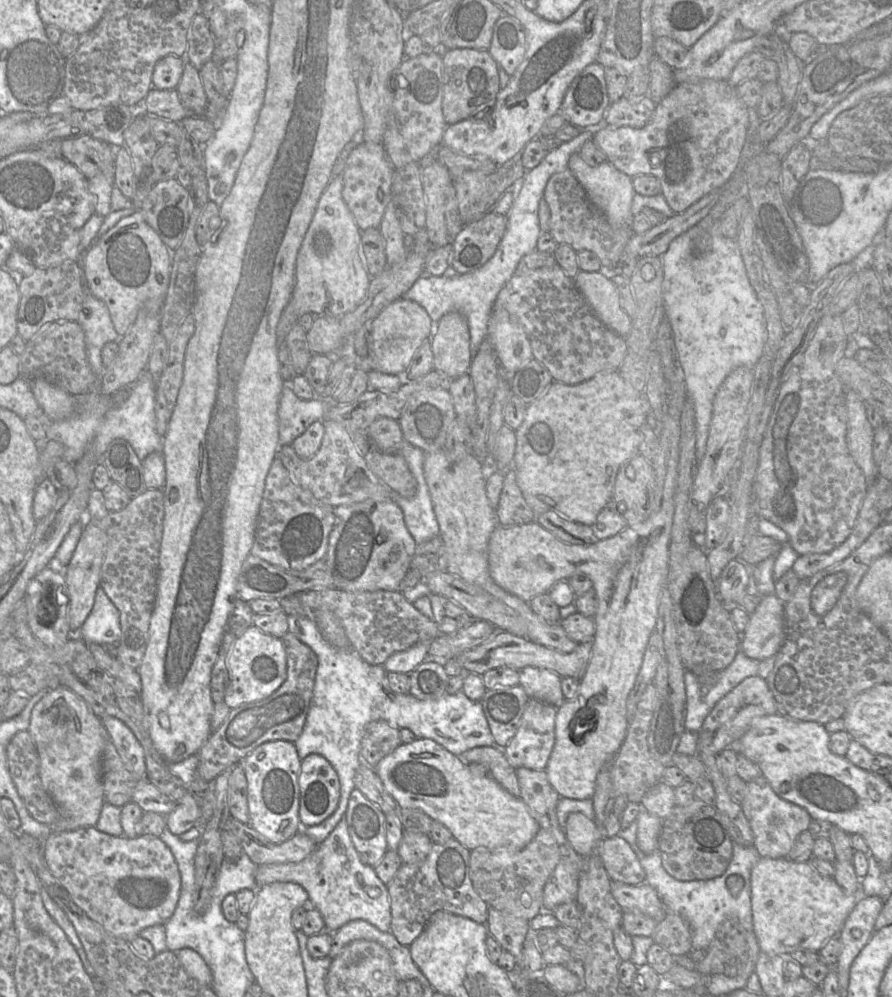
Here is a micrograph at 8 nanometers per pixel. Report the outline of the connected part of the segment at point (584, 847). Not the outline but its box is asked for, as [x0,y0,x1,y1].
[564,812,601,857]

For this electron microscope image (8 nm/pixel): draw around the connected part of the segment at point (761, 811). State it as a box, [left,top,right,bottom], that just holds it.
[740,775,812,858]

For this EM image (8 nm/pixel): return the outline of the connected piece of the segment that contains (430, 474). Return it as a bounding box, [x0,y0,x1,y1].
[423,449,579,653]

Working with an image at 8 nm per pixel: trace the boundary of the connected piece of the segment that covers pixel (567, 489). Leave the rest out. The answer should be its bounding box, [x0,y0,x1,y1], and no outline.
[515,370,650,525]

